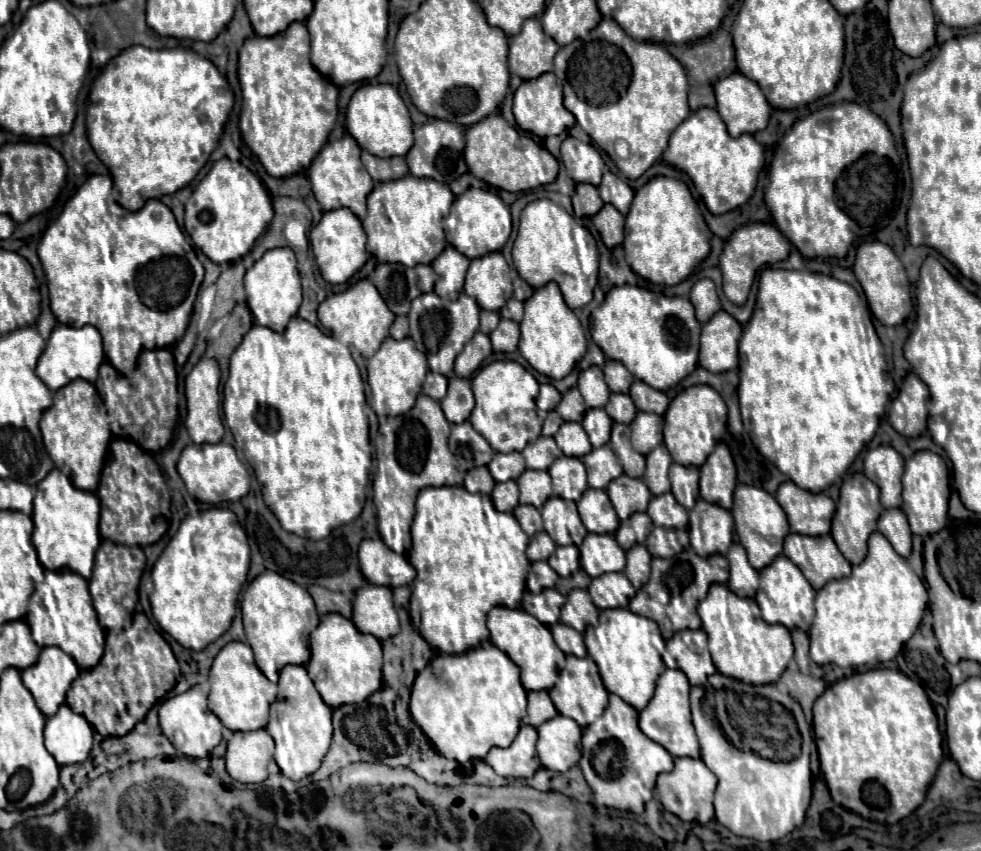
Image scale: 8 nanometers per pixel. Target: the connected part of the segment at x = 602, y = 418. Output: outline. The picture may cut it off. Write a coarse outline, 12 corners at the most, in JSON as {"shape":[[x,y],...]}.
{"shape":[[590,408],[582,426],[594,448],[608,442],[612,418]]}

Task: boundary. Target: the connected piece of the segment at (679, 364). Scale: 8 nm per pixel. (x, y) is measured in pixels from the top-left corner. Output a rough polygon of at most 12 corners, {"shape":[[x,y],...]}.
{"shape":[[616,286],[592,340],[656,390],[698,362],[688,298]]}

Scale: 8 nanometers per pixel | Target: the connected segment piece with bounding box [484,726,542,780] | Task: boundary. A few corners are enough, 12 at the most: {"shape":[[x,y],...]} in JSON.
{"shape":[[522,726],[508,748],[484,758],[504,778],[532,778],[542,766],[536,728]]}

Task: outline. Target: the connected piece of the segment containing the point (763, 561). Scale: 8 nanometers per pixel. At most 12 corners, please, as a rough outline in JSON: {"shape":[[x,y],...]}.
{"shape":[[738,484],[734,528],[762,570],[782,554],[786,512],[762,488]]}

